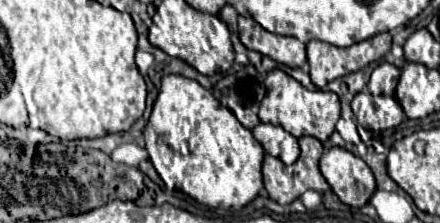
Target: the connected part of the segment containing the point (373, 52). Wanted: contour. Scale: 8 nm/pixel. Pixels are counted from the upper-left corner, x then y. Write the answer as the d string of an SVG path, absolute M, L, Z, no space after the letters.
M376 34L364 42L348 48L338 48L320 40L308 42L308 64L310 78L318 88L324 88L330 80L356 72L376 60L380 60L392 46L392 36Z

